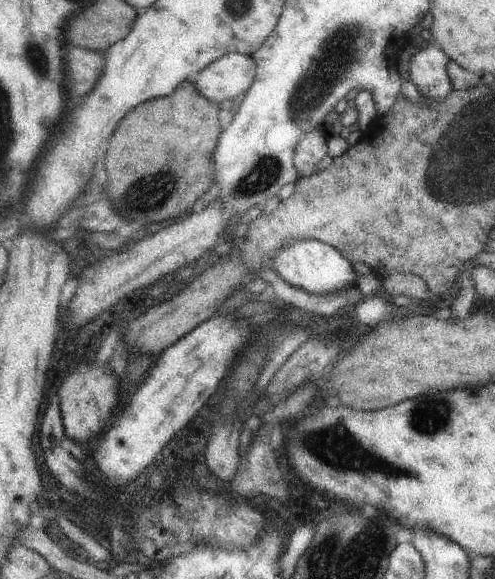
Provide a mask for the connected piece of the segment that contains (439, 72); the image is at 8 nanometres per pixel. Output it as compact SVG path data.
M431 43L411 55L407 63L407 73L421 96L441 103L443 99L447 99L447 95L451 95L453 89L447 77L447 63L447 55L440 47Z

